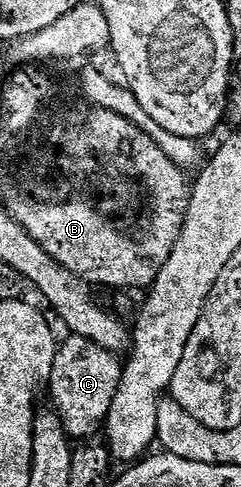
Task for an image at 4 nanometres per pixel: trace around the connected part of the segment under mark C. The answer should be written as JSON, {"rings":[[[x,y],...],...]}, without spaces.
{"rings":[[[70,334],[56,348],[54,367],[47,382],[52,408],[62,422],[68,438],[85,441],[102,430],[117,389],[120,388],[124,364],[119,357],[103,346],[83,336]]]}

